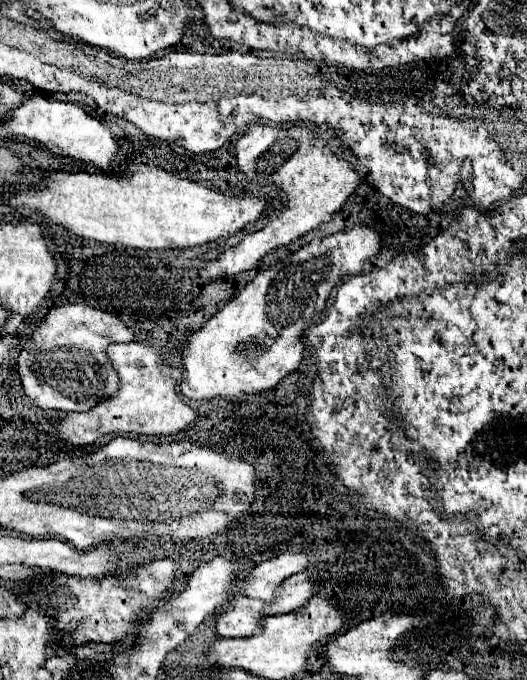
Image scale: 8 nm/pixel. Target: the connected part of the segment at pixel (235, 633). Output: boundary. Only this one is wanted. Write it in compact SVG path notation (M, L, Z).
M234 596L216 618L216 634L222 638L250 636L260 628L262 600L250 600L246 596Z

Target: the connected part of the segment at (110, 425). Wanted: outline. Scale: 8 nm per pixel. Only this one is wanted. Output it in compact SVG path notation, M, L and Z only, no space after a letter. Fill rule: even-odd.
M128 342L128 344L110 344L106 348L108 360L120 378L120 388L114 396L100 400L94 408L84 414L64 414L58 418L56 436L60 442L74 444L74 446L88 446L96 438L106 434L120 434L120 432L134 432L144 436L170 436L176 432L186 430L194 420L198 420L198 412L192 410L182 396L178 394L180 384L180 370L164 364L160 354L142 342Z

